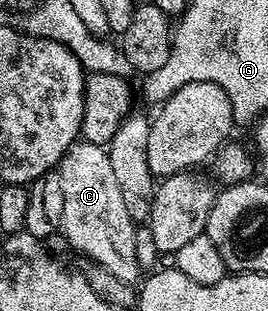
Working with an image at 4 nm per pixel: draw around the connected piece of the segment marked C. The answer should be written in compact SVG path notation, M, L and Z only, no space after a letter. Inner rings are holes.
M75 141L65 152L60 160L57 173L61 180L61 192L65 192L65 212L63 213L62 237L67 237L67 242L79 254L84 254L88 263L109 268L117 280L125 280L132 284L138 283L141 271L137 262L134 234L137 224L132 221L129 212L125 209L125 200L121 197L121 187L117 184L113 167L109 165L109 156L104 147L85 142Z

